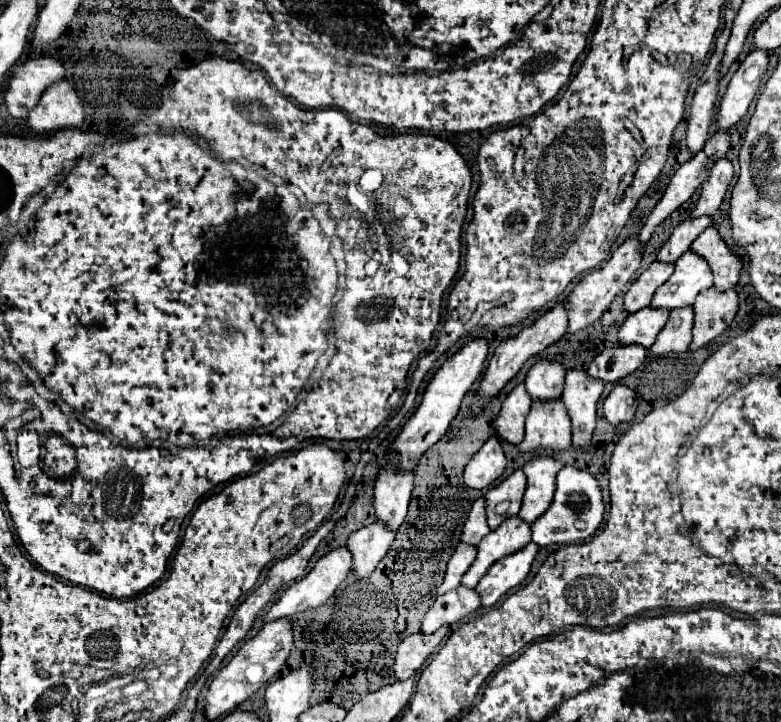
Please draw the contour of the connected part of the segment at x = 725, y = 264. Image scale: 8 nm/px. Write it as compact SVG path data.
M710 225L702 231L702 235L692 243L692 251L702 255L712 273L714 273L714 287L728 289L738 283L742 271L742 257L738 257L722 239L718 229Z

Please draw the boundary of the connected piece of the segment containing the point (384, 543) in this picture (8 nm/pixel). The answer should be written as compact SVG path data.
M376 521L354 531L346 543L346 547L352 553L354 571L360 577L366 577L368 573L372 573L376 569L378 561L390 549L394 537L396 537L394 531L388 531L388 527L384 527L384 523L376 523Z

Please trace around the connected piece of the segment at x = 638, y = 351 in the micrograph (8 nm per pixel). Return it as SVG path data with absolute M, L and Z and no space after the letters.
M618 343L614 347L606 347L602 353L598 353L592 359L588 367L588 375L616 383L622 377L630 375L634 369L638 369L644 357L646 357L644 347L620 347Z

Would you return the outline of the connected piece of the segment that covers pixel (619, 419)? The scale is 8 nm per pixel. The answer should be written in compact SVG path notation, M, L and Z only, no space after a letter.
M614 385L610 395L604 399L604 415L612 425L632 421L636 413L636 393L626 385Z

